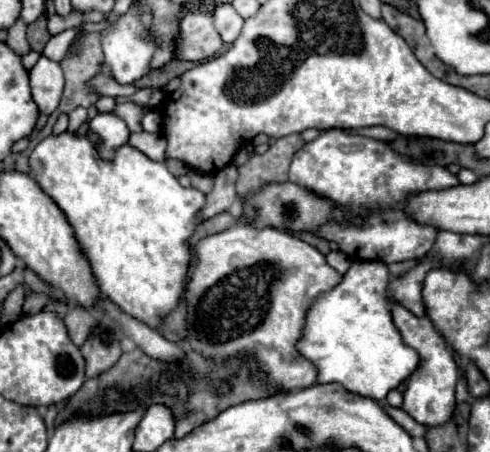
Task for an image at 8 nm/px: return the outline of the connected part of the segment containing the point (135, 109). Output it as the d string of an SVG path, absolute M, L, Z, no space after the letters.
M121 103L121 105L115 107L113 113L121 115L121 119L127 121L129 131L139 131L139 129L141 129L139 117L141 117L143 111L145 111L145 107L139 107L139 105L135 105L135 103Z

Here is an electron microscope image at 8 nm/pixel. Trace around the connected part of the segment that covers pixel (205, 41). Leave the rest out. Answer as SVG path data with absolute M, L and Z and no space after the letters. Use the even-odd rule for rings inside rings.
M187 11L179 23L179 35L183 37L183 49L179 59L205 61L221 51L223 39L213 25L213 15L207 11Z

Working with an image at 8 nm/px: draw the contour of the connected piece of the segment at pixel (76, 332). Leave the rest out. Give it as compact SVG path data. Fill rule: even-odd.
M71 307L69 313L65 315L65 327L69 331L69 339L81 347L85 343L85 339L89 337L91 333L91 327L95 323L95 315L89 313L87 309L81 309L81 307Z

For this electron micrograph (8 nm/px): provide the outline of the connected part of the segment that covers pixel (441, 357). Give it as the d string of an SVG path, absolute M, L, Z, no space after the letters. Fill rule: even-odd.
M391 305L391 315L395 327L401 331L403 341L411 345L419 357L421 365L417 371L407 379L407 391L403 393L403 409L421 425L425 427L437 427L451 419L455 409L455 383L457 383L457 363L451 357L449 349L445 347L443 337L433 327L429 317L415 317L401 305Z

